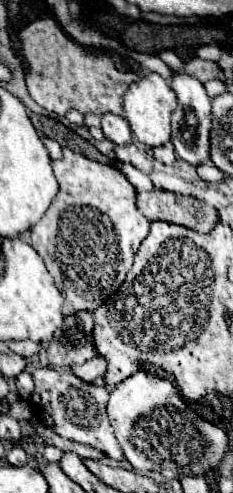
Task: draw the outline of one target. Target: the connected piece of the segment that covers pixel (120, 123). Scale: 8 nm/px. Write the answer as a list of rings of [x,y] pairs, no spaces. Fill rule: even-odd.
[[[105,114],[103,116],[103,134],[115,144],[129,144],[131,142],[131,128],[123,116]]]

